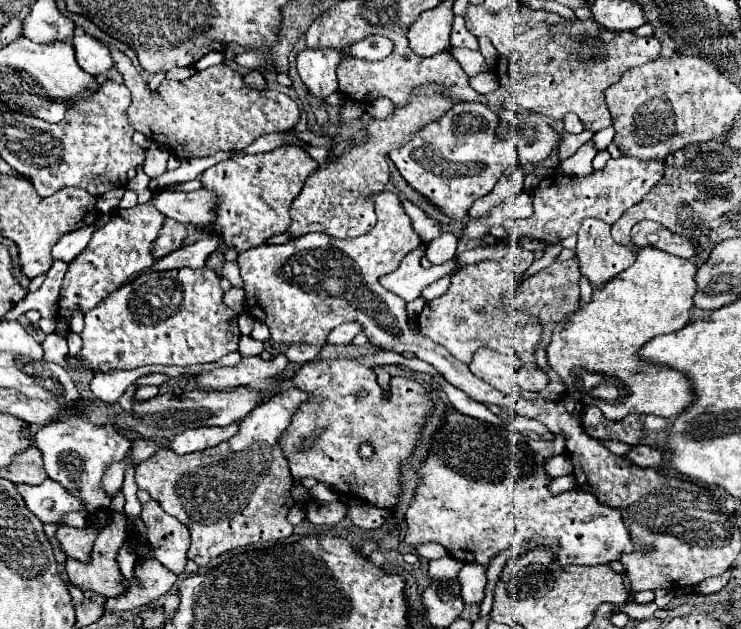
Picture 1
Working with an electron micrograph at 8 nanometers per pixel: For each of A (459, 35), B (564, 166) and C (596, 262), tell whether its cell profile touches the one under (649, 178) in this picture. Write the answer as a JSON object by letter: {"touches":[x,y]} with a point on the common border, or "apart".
{"A":"apart","B":{"touches":[575,176]},"C":{"touches":[595,218]}}

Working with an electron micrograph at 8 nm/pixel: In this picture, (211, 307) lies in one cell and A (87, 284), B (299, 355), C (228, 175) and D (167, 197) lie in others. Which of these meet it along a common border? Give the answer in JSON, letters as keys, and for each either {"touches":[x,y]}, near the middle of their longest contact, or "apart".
{"A":{"touches":[105,297]},"B":"apart","C":"apart","D":"apart"}

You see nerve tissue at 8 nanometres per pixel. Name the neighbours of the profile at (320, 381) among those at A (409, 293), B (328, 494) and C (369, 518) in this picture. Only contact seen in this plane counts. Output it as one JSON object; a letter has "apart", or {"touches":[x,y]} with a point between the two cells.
{"A":"apart","B":{"touches":[330,485]},"C":{"touches":[378,506]}}

